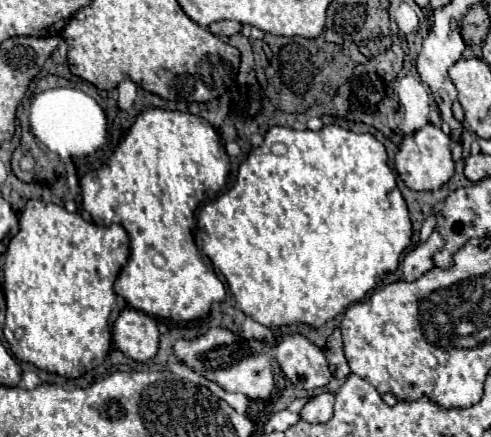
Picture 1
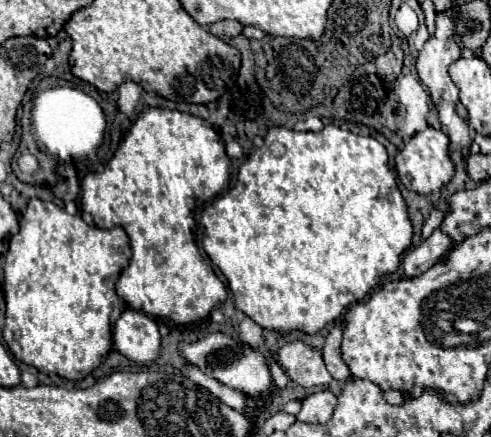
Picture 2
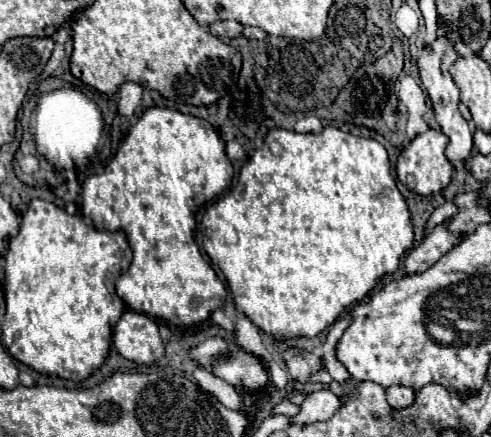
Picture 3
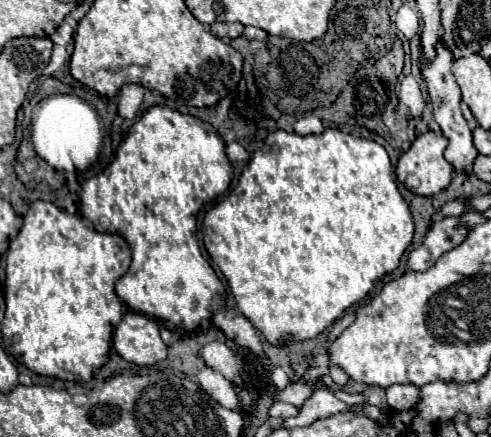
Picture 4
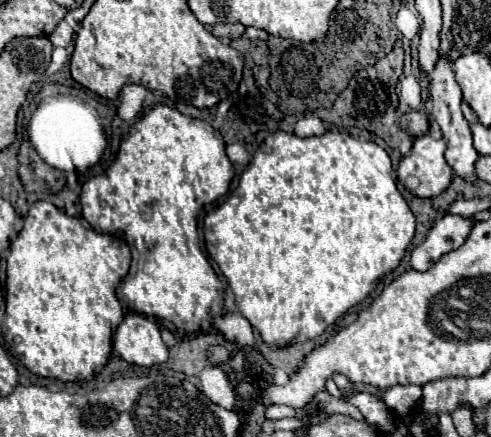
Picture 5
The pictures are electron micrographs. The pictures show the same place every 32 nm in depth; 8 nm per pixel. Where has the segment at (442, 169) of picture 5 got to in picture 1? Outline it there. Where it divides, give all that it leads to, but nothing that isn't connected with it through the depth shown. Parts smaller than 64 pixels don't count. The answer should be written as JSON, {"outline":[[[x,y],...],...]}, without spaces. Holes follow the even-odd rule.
{"outline":[[[426,124],[424,128],[408,134],[402,140],[400,150],[396,152],[394,164],[396,164],[398,176],[404,180],[404,184],[408,188],[412,188],[412,190],[436,190],[454,176],[454,160],[452,160],[452,152],[450,152],[450,136],[444,134],[438,126]]]}

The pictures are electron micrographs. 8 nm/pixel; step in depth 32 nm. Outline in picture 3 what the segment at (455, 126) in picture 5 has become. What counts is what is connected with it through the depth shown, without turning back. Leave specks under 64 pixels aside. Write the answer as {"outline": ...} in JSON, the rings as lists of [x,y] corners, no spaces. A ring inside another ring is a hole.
{"outline":[[[440,20],[438,24],[438,34],[436,40],[432,44],[426,44],[424,50],[420,52],[418,58],[418,72],[420,72],[420,80],[426,86],[430,100],[432,100],[432,108],[436,112],[436,120],[442,126],[442,132],[450,138],[448,148],[446,148],[446,156],[450,162],[464,162],[468,164],[468,158],[474,156],[474,146],[472,146],[472,134],[468,130],[468,122],[462,118],[462,114],[458,112],[458,102],[460,102],[460,90],[454,84],[448,68],[456,62],[458,52],[456,48],[452,48],[452,42],[448,40],[448,24],[444,24],[444,20]]]}

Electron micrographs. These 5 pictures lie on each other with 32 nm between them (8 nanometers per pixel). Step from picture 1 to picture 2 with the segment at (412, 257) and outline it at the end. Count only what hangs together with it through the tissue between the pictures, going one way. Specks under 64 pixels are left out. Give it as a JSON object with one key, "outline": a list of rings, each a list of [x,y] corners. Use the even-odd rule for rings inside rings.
{"outline":[[[436,228],[428,240],[424,240],[418,248],[412,248],[404,256],[402,266],[404,266],[406,278],[416,278],[416,276],[424,274],[428,268],[432,268],[438,262],[438,258],[448,248],[450,248],[450,238],[446,234],[442,234],[440,228]]]}

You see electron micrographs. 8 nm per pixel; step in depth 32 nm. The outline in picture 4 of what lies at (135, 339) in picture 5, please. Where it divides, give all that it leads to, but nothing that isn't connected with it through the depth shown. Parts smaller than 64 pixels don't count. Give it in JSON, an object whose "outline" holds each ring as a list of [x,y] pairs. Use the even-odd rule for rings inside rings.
{"outline":[[[126,312],[114,330],[114,348],[118,354],[138,366],[152,366],[166,358],[166,344],[160,338],[158,324],[138,312]]]}

